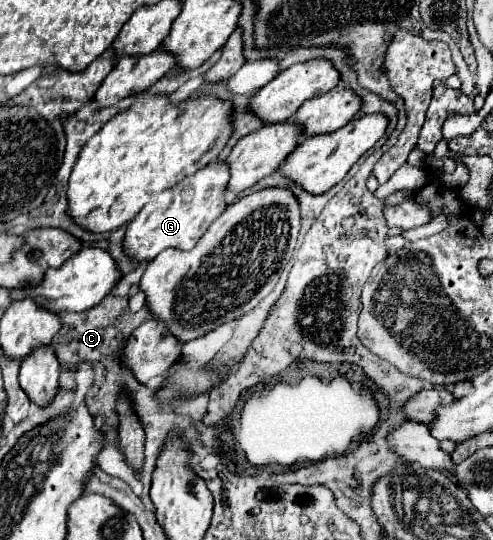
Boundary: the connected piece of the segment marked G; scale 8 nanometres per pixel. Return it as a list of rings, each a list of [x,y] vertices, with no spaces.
[[[214,161],[196,171],[194,175],[184,177],[180,183],[176,183],[176,187],[156,193],[152,201],[144,205],[144,209],[130,221],[126,229],[124,247],[128,255],[136,261],[152,261],[152,257],[156,257],[166,247],[192,249],[196,241],[204,235],[204,231],[226,211],[228,181],[230,167],[224,161]]]

